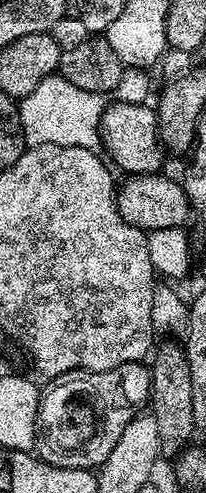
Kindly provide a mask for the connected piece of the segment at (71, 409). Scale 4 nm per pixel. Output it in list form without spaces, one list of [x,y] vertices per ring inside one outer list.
[[[136,361],[111,367],[111,371],[76,369],[56,378],[40,398],[37,415],[39,436],[35,453],[42,461],[64,469],[96,470],[111,455],[111,447],[119,443],[123,427],[131,423],[141,409],[150,404],[149,365]]]

